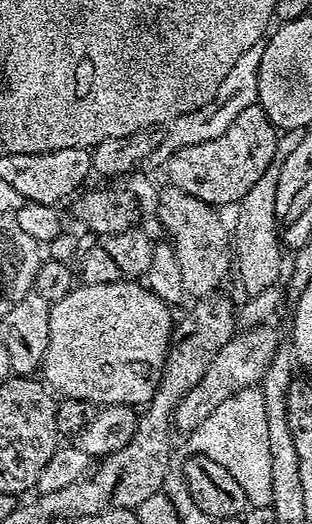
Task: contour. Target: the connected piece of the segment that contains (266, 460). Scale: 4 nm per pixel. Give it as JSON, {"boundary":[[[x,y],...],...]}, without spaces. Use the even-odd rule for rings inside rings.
{"boundary":[[[259,386],[247,387],[234,397],[226,397],[218,409],[191,432],[191,450],[198,455],[218,461],[242,485],[253,507],[271,507],[272,485],[270,483],[270,436],[266,430],[266,405]]]}

